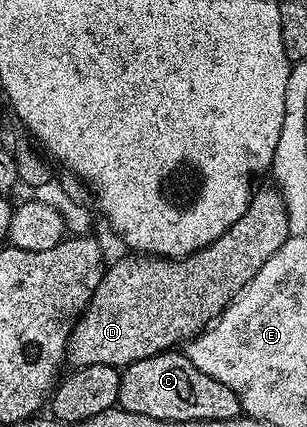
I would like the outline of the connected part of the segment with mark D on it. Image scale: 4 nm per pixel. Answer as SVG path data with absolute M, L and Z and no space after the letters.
M269 187L269 189L259 190L258 193L256 190L256 192L250 196L249 206L243 211L243 215L239 220L235 223L231 223L231 227L227 227L227 231L223 235L219 235L219 239L215 239L206 249L199 249L186 257L155 257L147 253L138 253L136 251L126 252L126 257L119 258L110 269L108 266L108 268L102 272L99 287L95 287L95 295L89 300L89 306L86 307L85 312L77 318L77 323L73 326L73 333L69 337L69 348L67 350L68 364L73 367L80 367L82 365L116 365L118 367L124 367L130 365L132 361L147 359L151 355L172 350L182 343L192 341L210 322L221 316L221 312L239 295L241 288L255 276L259 271L259 267L263 267L263 263L267 263L267 259L271 259L271 255L275 255L275 251L279 251L279 247L283 247L283 243L288 237L289 224L287 223L287 207L283 203L281 192L275 187Z

